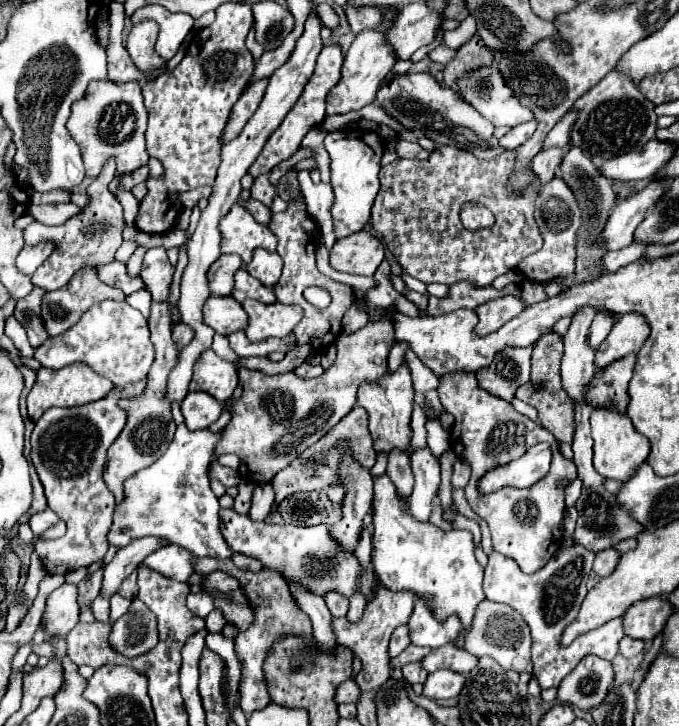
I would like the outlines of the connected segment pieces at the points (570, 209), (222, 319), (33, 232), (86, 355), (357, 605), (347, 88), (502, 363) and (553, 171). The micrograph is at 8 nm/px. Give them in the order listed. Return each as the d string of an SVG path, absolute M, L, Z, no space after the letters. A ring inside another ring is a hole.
M554 178L554 182L550 182L550 186L540 186L540 196L536 198L536 214L534 214L542 238L544 238L544 246L534 252L532 256L528 256L526 260L522 260L518 264L518 270L530 280L530 282L538 282L538 284L546 284L550 280L556 278L564 278L570 276L574 272L574 262L576 262L576 234L582 222L582 210L572 194L572 190L568 188L568 184L562 178Z
M210 296L202 308L202 314L204 324L222 336L246 328L246 312L232 296Z
M110 158L104 164L100 176L86 188L86 196L90 198L90 202L82 208L80 214L68 218L64 224L46 226L46 224L34 220L32 224L26 226L26 230L24 230L26 244L30 244L30 246L42 244L42 242L52 242L54 244L54 252L32 274L32 284L34 286L40 286L44 290L58 290L58 288L66 286L66 282L70 282L70 278L80 268L84 268L84 266L98 268L98 266L114 260L114 252L122 244L122 230L126 228L124 216L122 216L122 204L108 190L108 184L112 182L114 174L116 174L116 162L114 162L114 158Z
M106 300L92 306L72 330L58 338L48 338L36 348L34 358L46 368L64 368L72 362L84 362L94 372L110 378L114 386L126 386L146 378L154 362L154 346L150 342L150 330L144 316L128 302Z
M356 592L349 598L349 603L349 610L346 616L350 622L357 623L362 617L366 600L360 592Z
M394 12L384 14L384 22L382 22L382 26L378 26L378 30L364 30L352 42L352 46L344 58L340 80L326 96L326 116L346 114L350 110L360 110L362 106L374 102L380 84L386 80L388 72L396 64L394 54L390 54L390 50L386 48L386 42L382 42L382 34L384 34L386 26L390 26L390 18L394 18Z
M510 348L496 354L492 366L478 370L478 384L494 396L510 402L518 386L530 382L530 354L524 348Z
M550 148L550 150L542 150L534 162L532 162L532 170L538 178L540 184L546 184L550 182L556 174L558 174L558 168L560 168L560 162L562 162L562 148Z

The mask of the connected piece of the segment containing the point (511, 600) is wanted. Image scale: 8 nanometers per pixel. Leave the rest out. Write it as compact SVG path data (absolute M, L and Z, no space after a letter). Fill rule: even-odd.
M562 546L550 562L540 568L538 572L524 574L510 558L492 552L488 554L488 566L484 570L484 594L492 602L512 606L532 630L532 662L534 662L534 676L538 678L542 688L552 688L568 676L576 664L588 656L596 654L604 660L612 660L618 654L618 642L624 638L622 618L610 620L606 626L600 626L588 634L578 636L568 648L560 646L562 630L572 622L578 614L580 604L586 596L586 580L592 572L596 552L584 546Z

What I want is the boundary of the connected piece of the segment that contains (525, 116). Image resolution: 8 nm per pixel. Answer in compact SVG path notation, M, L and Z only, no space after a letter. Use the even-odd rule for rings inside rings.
M494 66L474 70L474 74L462 78L460 96L494 126L514 128L534 118L528 108L522 108L522 104L514 100L514 94L510 94L510 88L498 78Z

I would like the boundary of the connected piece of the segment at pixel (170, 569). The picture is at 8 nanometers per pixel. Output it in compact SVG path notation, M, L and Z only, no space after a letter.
M176 544L150 554L142 564L148 566L150 570L164 574L166 578L180 580L180 582L188 582L192 574L192 554Z

